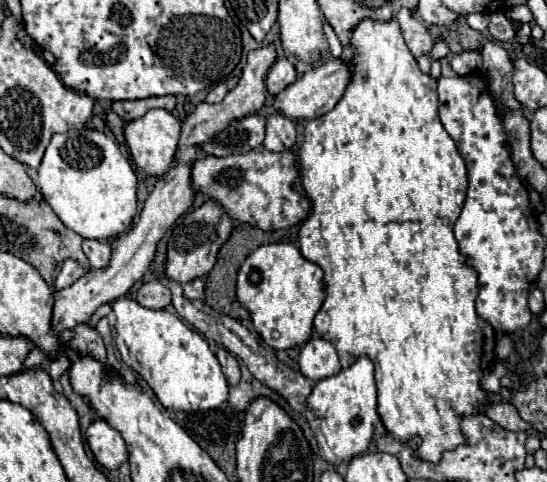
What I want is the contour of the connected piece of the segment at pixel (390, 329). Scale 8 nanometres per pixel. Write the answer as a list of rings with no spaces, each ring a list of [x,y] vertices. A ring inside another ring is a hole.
[[[361,19],[349,33],[349,43],[345,45],[351,49],[351,57],[347,59],[351,81],[345,89],[343,99],[331,109],[329,113],[307,121],[305,133],[303,133],[303,145],[298,152],[299,165],[301,165],[301,177],[303,187],[307,191],[307,197],[311,199],[311,213],[301,223],[299,229],[299,251],[301,255],[317,263],[325,273],[325,285],[327,285],[327,299],[323,301],[319,313],[315,315],[313,327],[317,333],[331,341],[339,353],[341,365],[347,367],[355,361],[357,355],[367,355],[375,363],[375,383],[377,383],[377,405],[379,405],[379,417],[385,425],[385,429],[399,441],[407,441],[415,435],[423,439],[421,447],[415,451],[421,459],[437,463],[441,459],[441,453],[445,449],[455,449],[457,445],[465,443],[461,431],[459,431],[459,419],[461,415],[475,415],[477,405],[485,401],[485,391],[479,389],[479,379],[483,371],[495,361],[495,331],[493,327],[483,321],[475,311],[475,301],[479,295],[479,275],[477,271],[467,263],[467,257],[459,251],[459,243],[453,235],[455,219],[459,217],[463,203],[467,199],[467,167],[463,157],[457,151],[455,141],[449,137],[449,133],[443,129],[437,113],[437,95],[435,95],[435,79],[425,75],[415,55],[405,45],[405,39],[399,31],[397,19],[391,21],[377,21],[377,19]],[[397,217],[423,217],[419,221],[405,221],[397,223]]]

